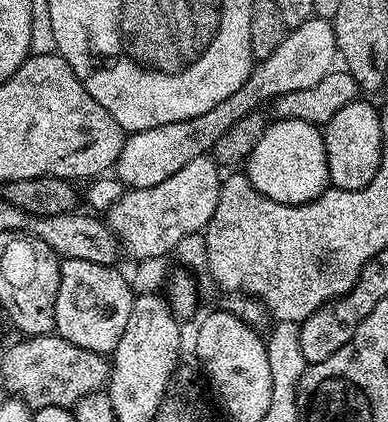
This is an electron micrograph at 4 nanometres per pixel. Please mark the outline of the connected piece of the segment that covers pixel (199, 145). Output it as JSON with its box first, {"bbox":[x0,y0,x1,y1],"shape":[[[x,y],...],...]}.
{"bbox":[114,17,337,189],"shape":[[[312,17],[306,20],[288,32],[273,54],[256,62],[245,83],[212,110],[194,116],[191,120],[178,120],[177,123],[167,123],[162,127],[130,134],[124,140],[121,153],[115,161],[114,176],[130,189],[144,189],[163,183],[170,175],[175,175],[181,167],[185,167],[186,163],[212,152],[217,140],[235,123],[251,112],[256,112],[261,103],[272,102],[282,94],[316,86],[334,68],[337,56],[334,24],[326,18]]]}

